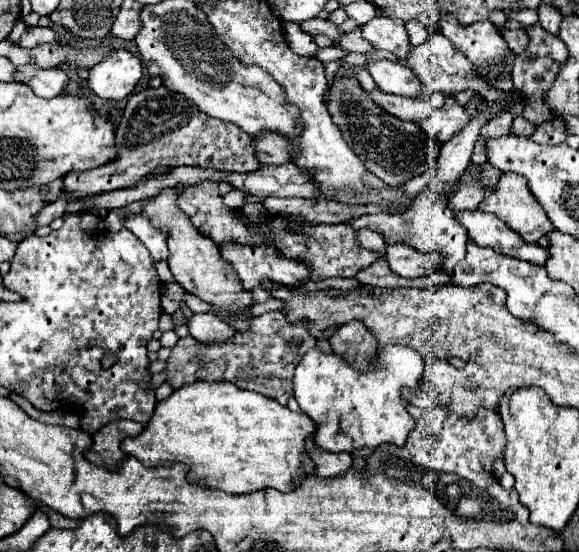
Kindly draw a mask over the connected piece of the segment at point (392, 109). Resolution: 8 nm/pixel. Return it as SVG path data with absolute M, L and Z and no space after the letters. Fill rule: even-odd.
M374 90L374 92L370 92L370 96L386 112L396 114L398 118L408 120L408 122L418 122L418 120L430 116L434 110L444 106L444 96L442 94L430 94L430 98L424 100L424 102L404 98L404 96L392 96L392 94L386 94L382 90Z

